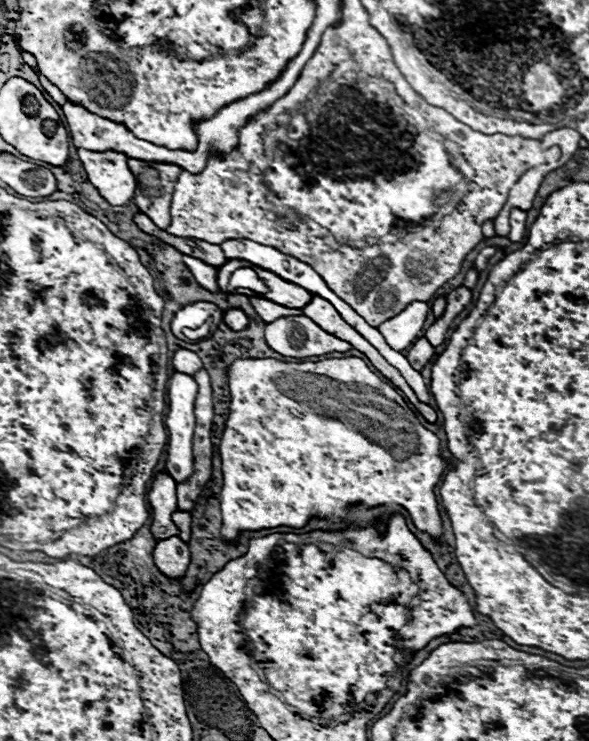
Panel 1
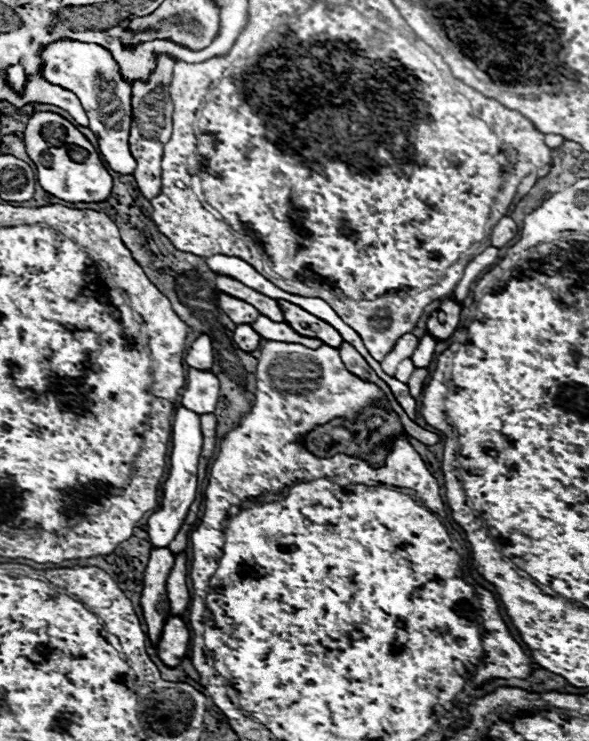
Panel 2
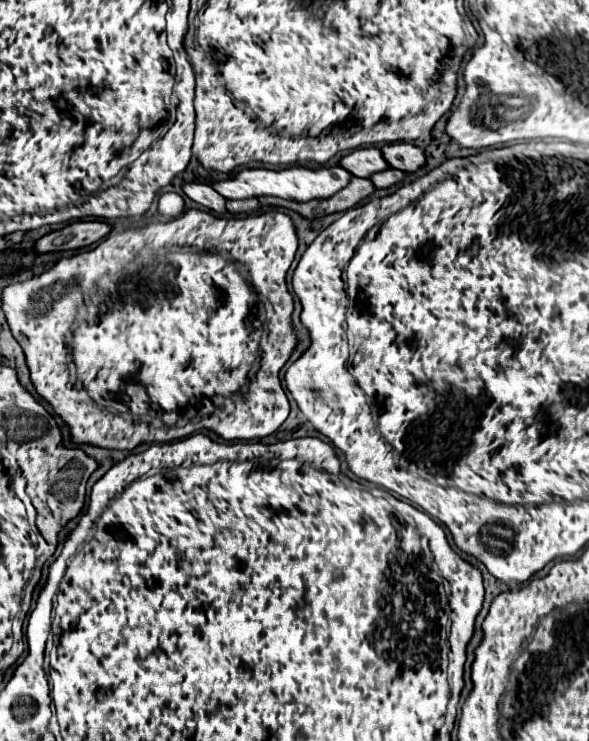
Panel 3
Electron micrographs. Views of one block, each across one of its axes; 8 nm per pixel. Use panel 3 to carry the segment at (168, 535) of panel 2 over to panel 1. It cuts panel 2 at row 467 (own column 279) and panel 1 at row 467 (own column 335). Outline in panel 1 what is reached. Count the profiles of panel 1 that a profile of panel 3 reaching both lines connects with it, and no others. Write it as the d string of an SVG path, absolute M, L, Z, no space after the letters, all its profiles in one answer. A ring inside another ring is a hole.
M174 372L168 382L168 414L166 414L166 430L168 430L168 446L166 446L166 472L172 476L176 484L188 480L194 472L194 454L192 454L192 438L196 428L194 402L198 394L198 384L192 376Z

